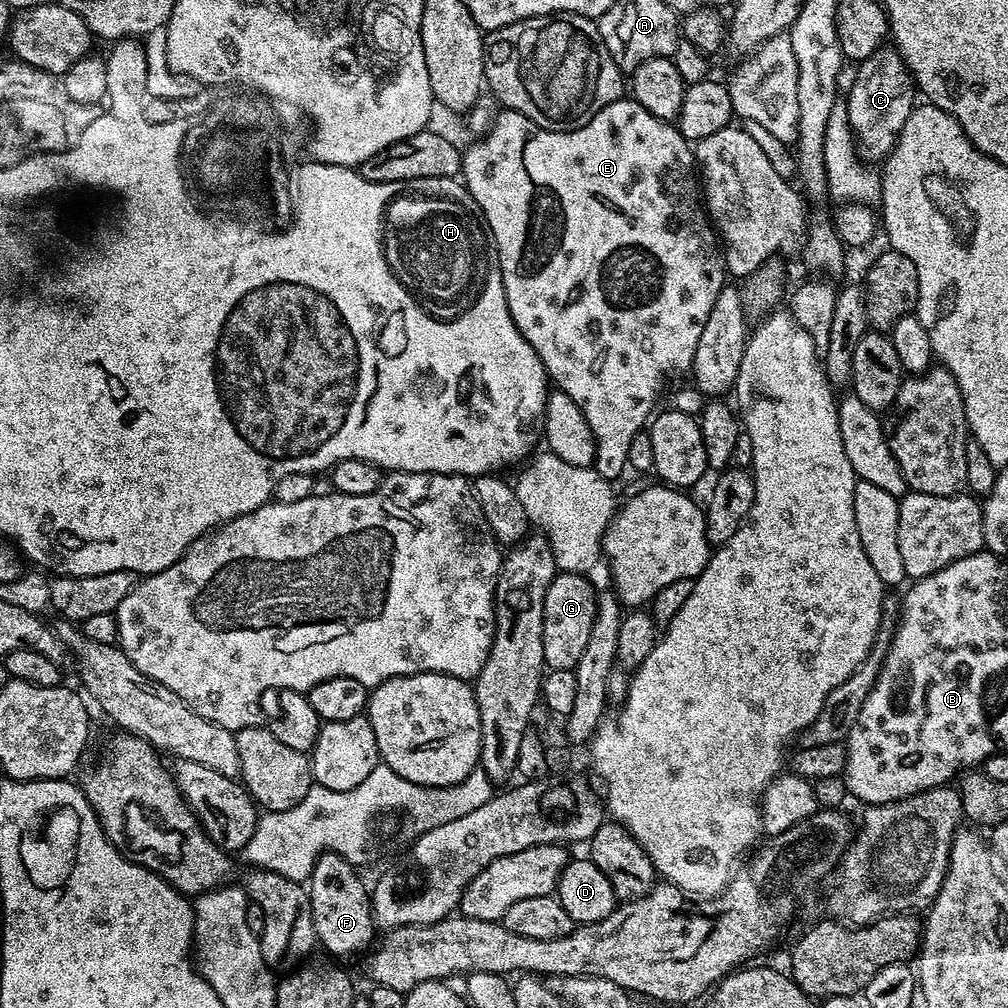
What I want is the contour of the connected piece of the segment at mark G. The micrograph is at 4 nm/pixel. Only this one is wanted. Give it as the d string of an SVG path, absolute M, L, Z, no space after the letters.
M557 571L556 577L550 582L550 590L546 590L542 650L545 665L551 670L575 669L578 658L582 658L582 650L586 650L598 599L597 589L592 589L588 579L587 575L578 572Z

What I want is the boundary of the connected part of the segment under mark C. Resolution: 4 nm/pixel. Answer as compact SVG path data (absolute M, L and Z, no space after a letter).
M895 47L879 48L870 58L859 61L856 77L852 80L852 89L848 92L848 127L852 129L857 149L865 157L891 156L900 131L906 126L912 109L918 103L916 81L912 79L904 60Z

